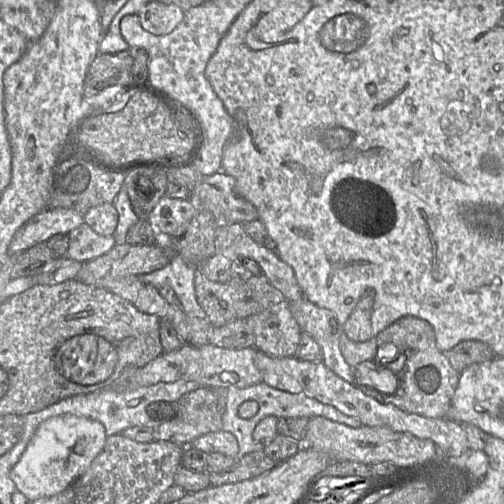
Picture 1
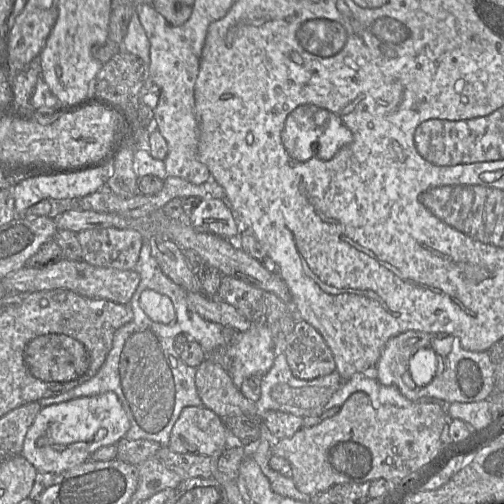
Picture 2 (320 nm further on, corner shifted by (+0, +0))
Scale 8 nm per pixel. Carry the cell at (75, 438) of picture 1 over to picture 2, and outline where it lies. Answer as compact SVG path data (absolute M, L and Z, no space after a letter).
M114 392L81 397L42 407L30 426L21 455L38 472L60 473L88 461L101 447L117 445L131 427L127 414Z

